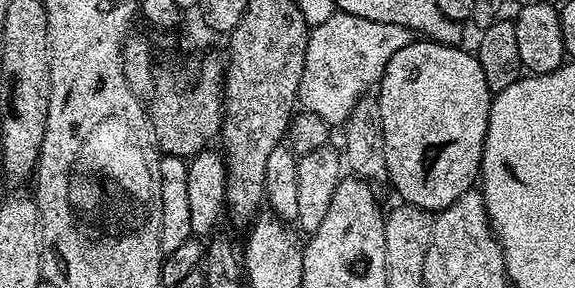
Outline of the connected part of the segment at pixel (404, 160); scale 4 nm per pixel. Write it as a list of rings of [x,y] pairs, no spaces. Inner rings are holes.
[[[412,39],[408,45],[401,47],[393,59],[389,59],[389,67],[385,67],[381,80],[377,86],[379,99],[379,114],[381,115],[381,127],[385,127],[385,163],[387,164],[387,181],[389,185],[399,192],[400,202],[415,205],[417,208],[428,211],[438,211],[457,203],[465,191],[469,191],[476,184],[479,177],[479,168],[483,158],[485,147],[485,135],[489,127],[489,115],[491,114],[491,98],[493,96],[489,83],[485,83],[485,71],[481,71],[481,63],[474,52],[466,53],[459,45],[442,45],[440,41],[430,39]]]

